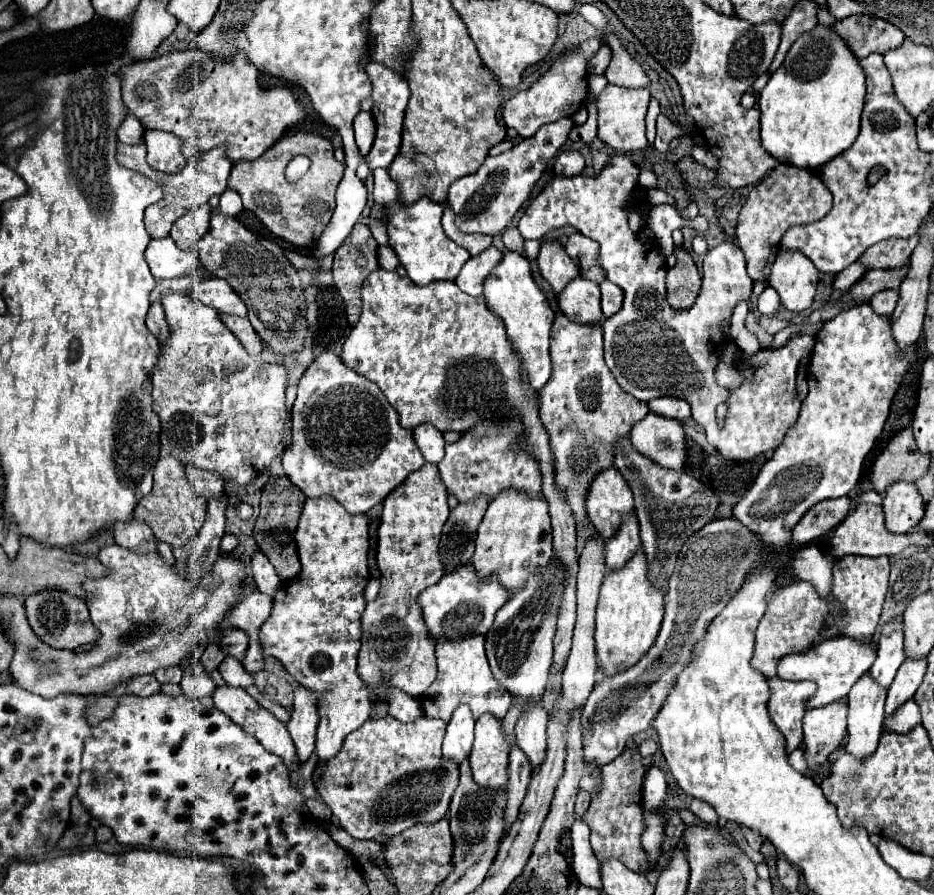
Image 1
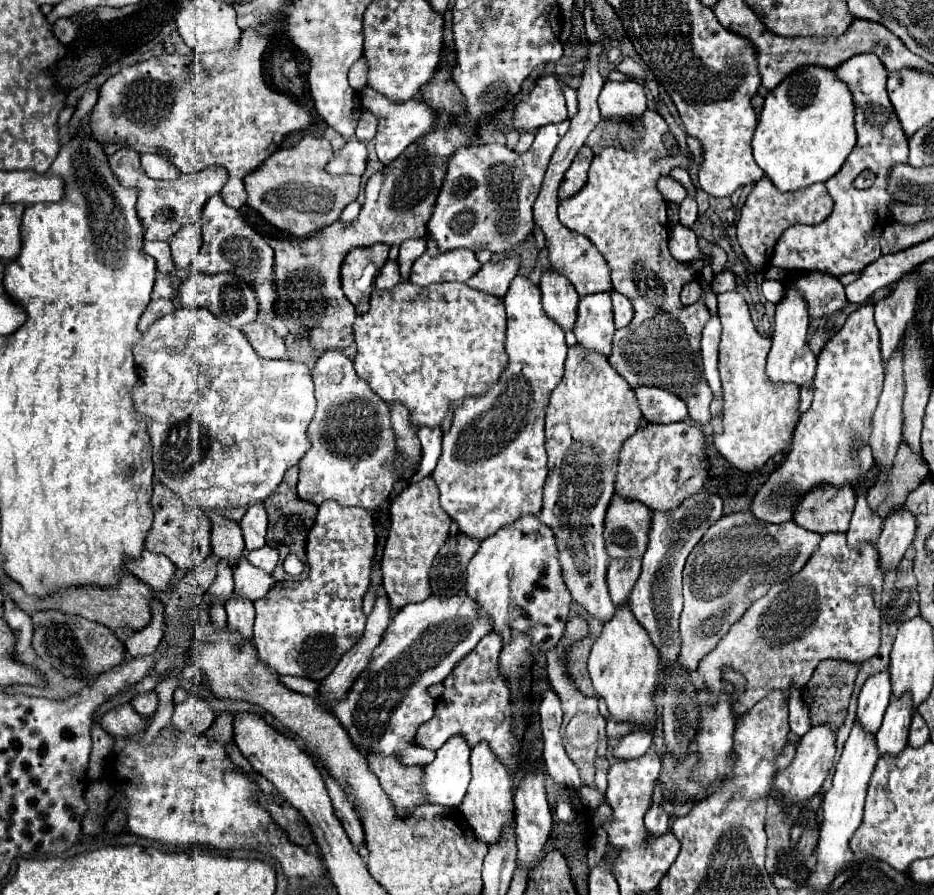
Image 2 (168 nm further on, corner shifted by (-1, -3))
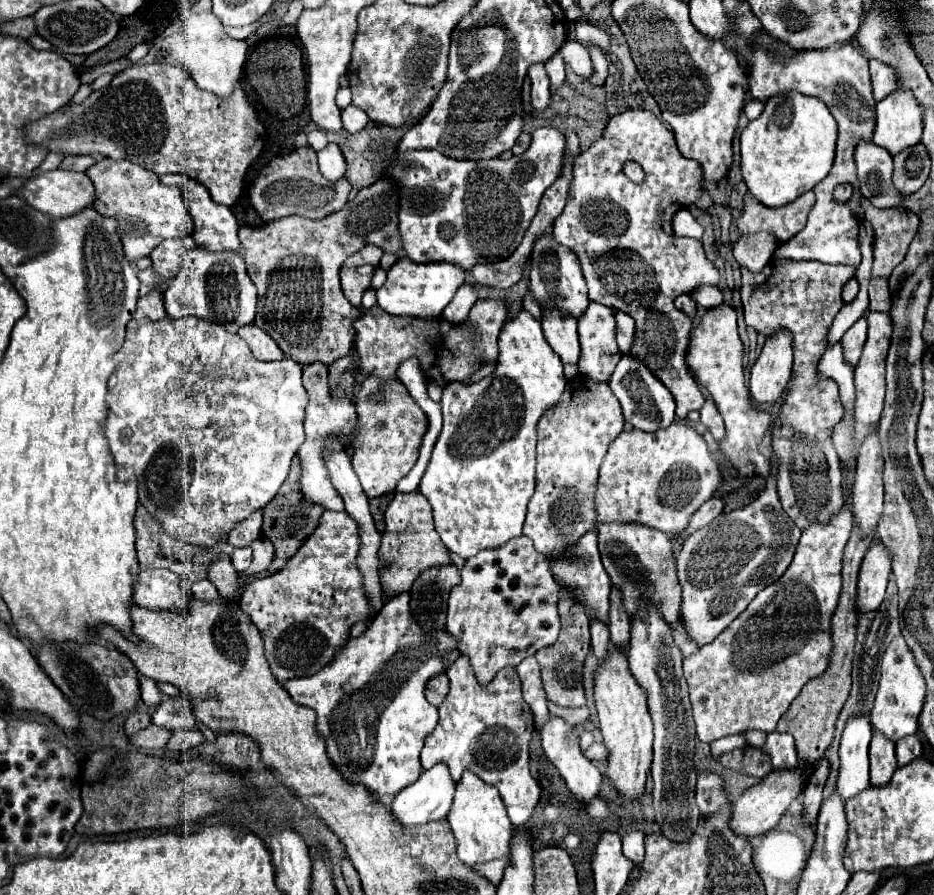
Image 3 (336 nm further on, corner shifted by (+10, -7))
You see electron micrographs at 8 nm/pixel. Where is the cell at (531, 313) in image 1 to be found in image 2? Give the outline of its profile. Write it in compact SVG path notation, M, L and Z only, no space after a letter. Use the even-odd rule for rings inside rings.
M517 274L503 298L507 310L507 340L505 348L509 354L509 364L501 374L501 380L483 396L467 398L461 408L455 410L453 426L443 436L443 454L433 470L433 480L441 492L443 510L459 522L459 530L471 538L487 538L501 526L515 522L525 514L539 514L543 502L543 486L547 480L547 454L545 454L545 408L553 388L563 376L563 362L567 356L567 344L563 330L545 316L541 306L539 286L527 276Z

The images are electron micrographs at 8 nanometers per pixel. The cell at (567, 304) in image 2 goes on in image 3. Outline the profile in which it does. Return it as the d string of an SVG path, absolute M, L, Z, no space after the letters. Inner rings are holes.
M546 310L542 316L542 330L552 350L560 356L562 364L578 366L580 342L576 332L576 320L572 316L564 316L564 312Z

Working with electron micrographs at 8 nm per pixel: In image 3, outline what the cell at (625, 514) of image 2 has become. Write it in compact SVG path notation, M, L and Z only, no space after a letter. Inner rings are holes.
M596 524L596 526L598 526L598 548L602 564L612 580L612 586L622 592L628 616L632 618L638 612L640 602L646 600L648 596L654 604L658 602L658 610L662 612L664 620L672 626L674 644L680 648L682 656L688 658L696 650L700 650L700 644L694 644L694 640L690 640L686 628L682 626L680 618L682 588L678 584L676 556L670 536L654 528L646 528L642 524Z

